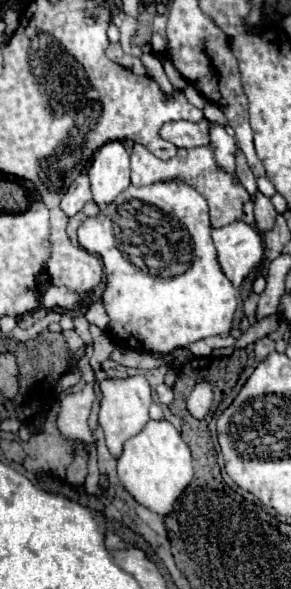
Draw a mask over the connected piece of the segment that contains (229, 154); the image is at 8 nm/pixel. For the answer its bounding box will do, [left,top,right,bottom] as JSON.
[210,124,236,172]

